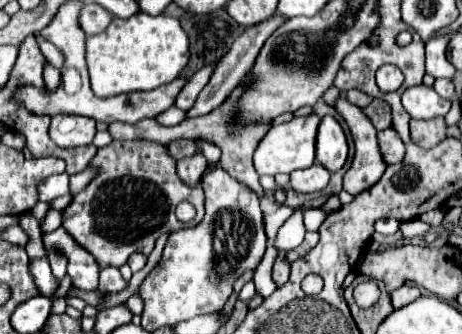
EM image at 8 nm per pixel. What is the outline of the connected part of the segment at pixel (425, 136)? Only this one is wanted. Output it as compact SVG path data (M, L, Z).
M444 117L428 119L428 121L410 121L410 135L412 141L420 147L436 147L442 137L446 135L446 121Z

